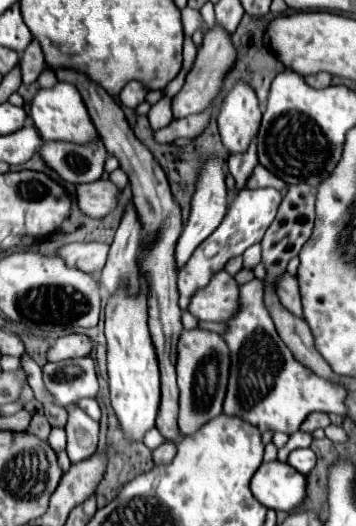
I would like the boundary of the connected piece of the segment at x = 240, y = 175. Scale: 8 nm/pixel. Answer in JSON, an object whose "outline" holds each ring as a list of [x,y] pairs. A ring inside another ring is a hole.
{"outline":[[[252,143],[248,147],[246,153],[242,155],[230,155],[228,159],[228,169],[232,173],[232,177],[236,179],[236,191],[246,187],[248,175],[252,175],[254,167],[258,165],[258,157],[256,157],[256,143]]]}

